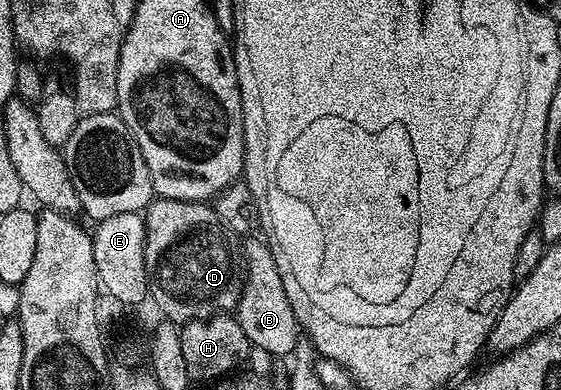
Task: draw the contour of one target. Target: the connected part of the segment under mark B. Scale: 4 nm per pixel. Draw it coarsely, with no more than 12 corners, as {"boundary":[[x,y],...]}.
{"boundary":[[265,240],[242,247],[234,316],[251,346],[291,356],[300,326]]}

